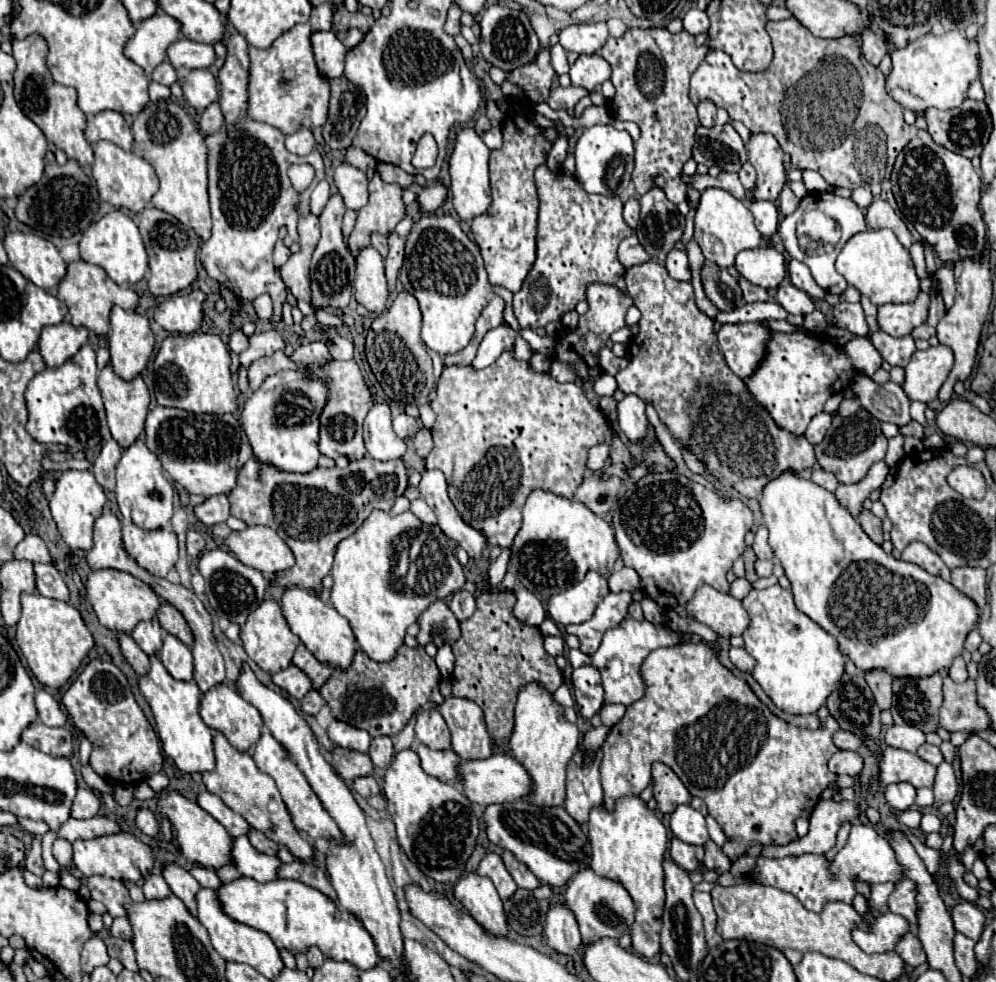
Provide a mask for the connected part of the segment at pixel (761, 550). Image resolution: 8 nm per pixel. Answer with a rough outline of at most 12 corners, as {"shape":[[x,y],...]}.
{"shape":[[760,525],[752,549],[758,559],[774,557],[768,545],[768,529]]}

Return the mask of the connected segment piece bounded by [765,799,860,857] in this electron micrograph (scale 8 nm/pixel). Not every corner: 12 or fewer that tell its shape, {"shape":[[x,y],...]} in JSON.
{"shape":[[818,801],[810,831],[788,855],[828,853],[842,823],[860,815],[856,801]]}

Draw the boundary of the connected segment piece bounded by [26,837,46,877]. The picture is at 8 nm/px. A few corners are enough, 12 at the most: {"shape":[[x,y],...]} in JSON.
{"shape":[[38,837],[32,841],[32,849],[26,855],[26,867],[42,877],[42,849]]}

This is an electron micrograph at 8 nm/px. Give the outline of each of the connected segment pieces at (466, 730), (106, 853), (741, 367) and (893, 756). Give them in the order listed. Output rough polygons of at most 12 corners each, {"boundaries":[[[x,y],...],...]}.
{"boundaries":[[[460,697],[438,707],[462,761],[488,759],[482,709]],[[132,833],[74,841],[84,875],[140,883],[152,847]],[[762,321],[722,325],[720,351],[738,377],[766,357]],[[886,747],[878,759],[882,785],[934,785],[936,767],[916,753]]]}

